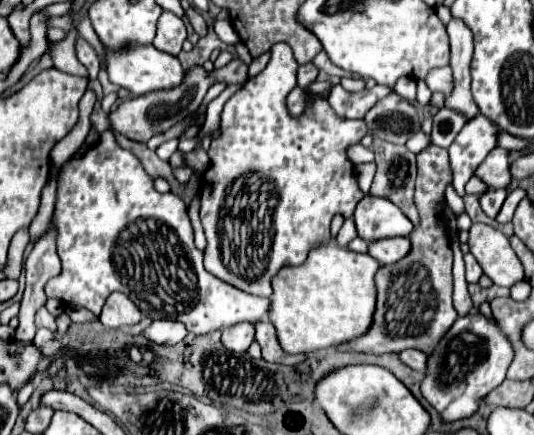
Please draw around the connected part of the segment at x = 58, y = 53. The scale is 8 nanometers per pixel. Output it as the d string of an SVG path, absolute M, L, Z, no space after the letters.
M73 29L67 33L67 37L63 41L49 41L49 55L57 69L71 73L71 75L87 77L87 69L79 63L77 55L75 55L75 39L78 36L77 29Z

